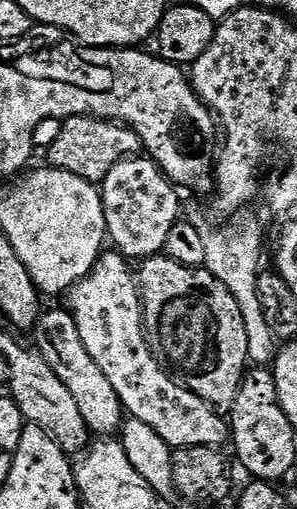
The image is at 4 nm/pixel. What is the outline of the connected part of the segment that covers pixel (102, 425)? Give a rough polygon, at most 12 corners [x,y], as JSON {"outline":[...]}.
{"outline":[[41,311],[34,347],[78,401],[112,438],[124,404],[90,358],[71,311]]}

